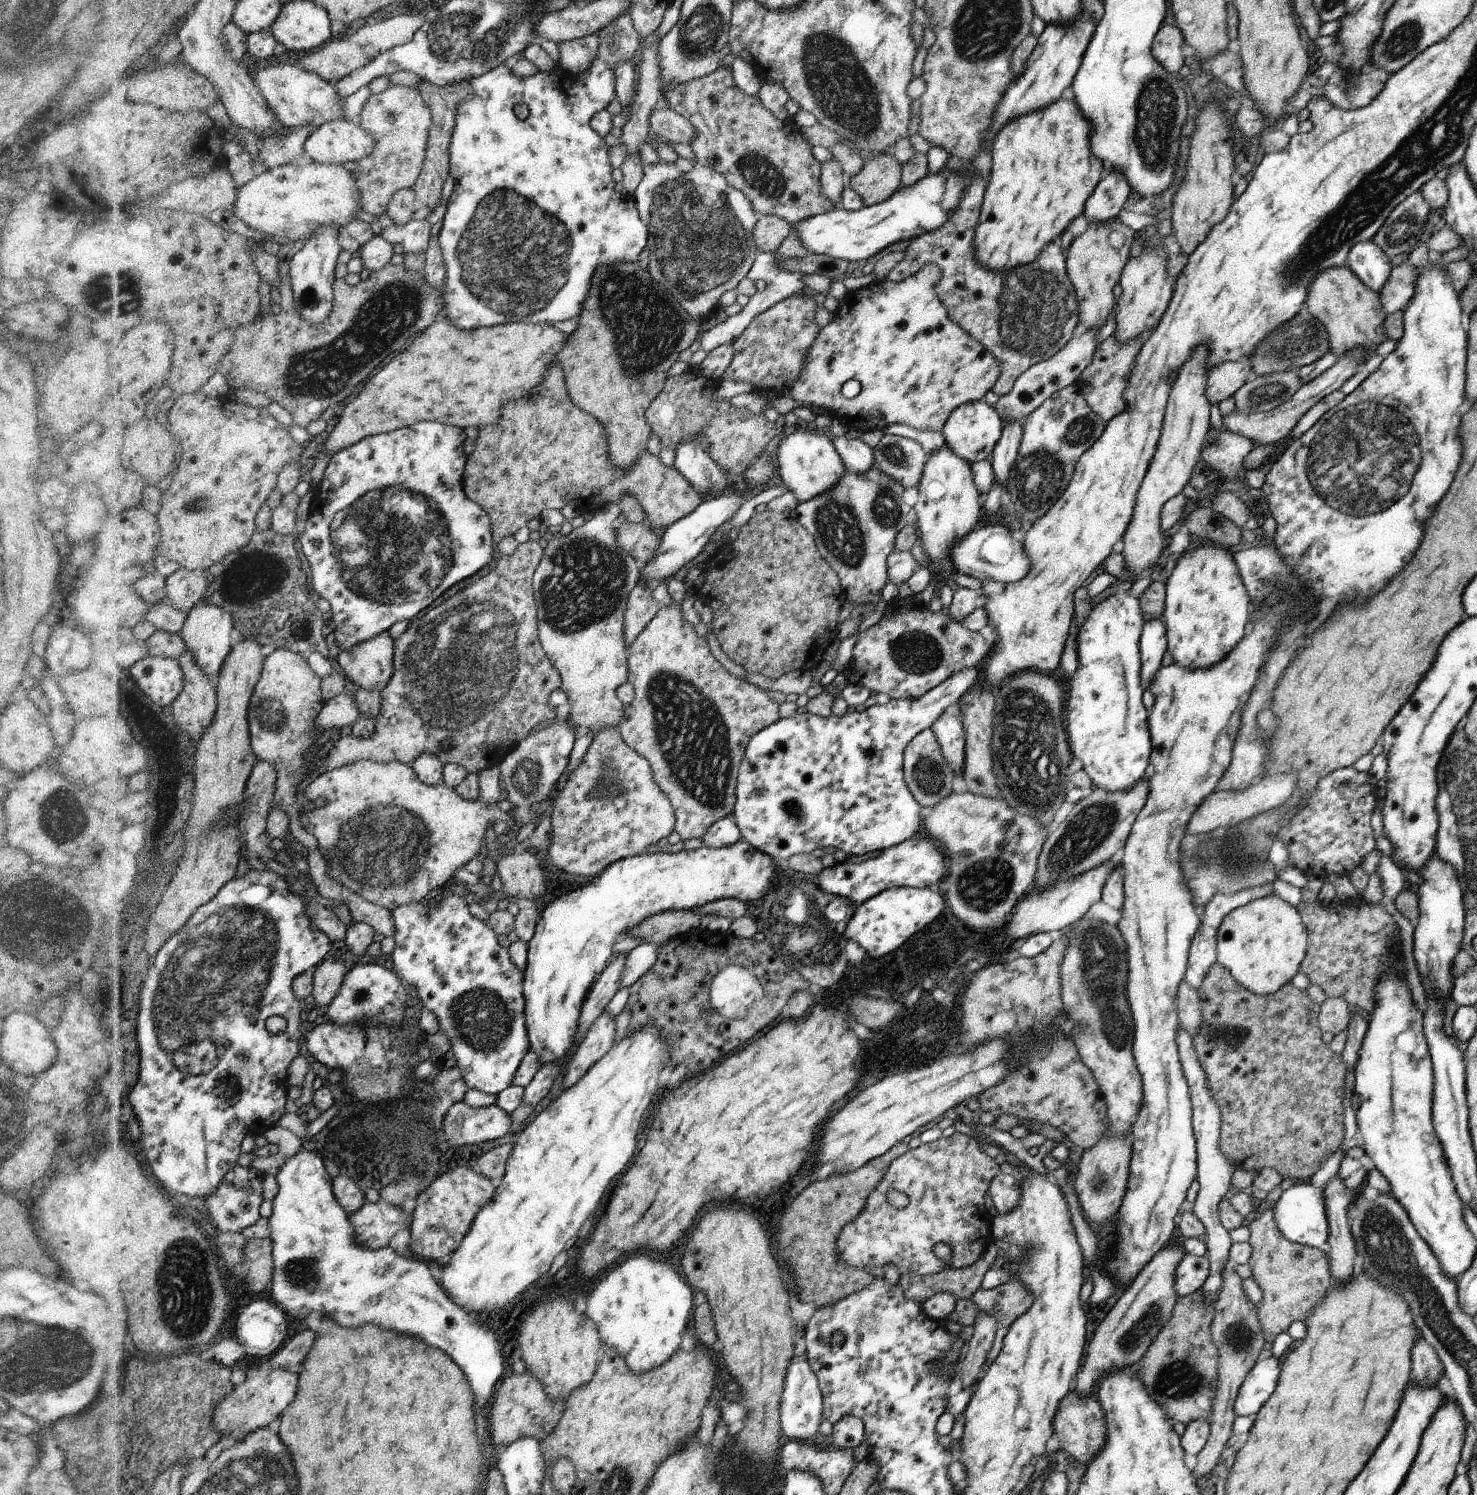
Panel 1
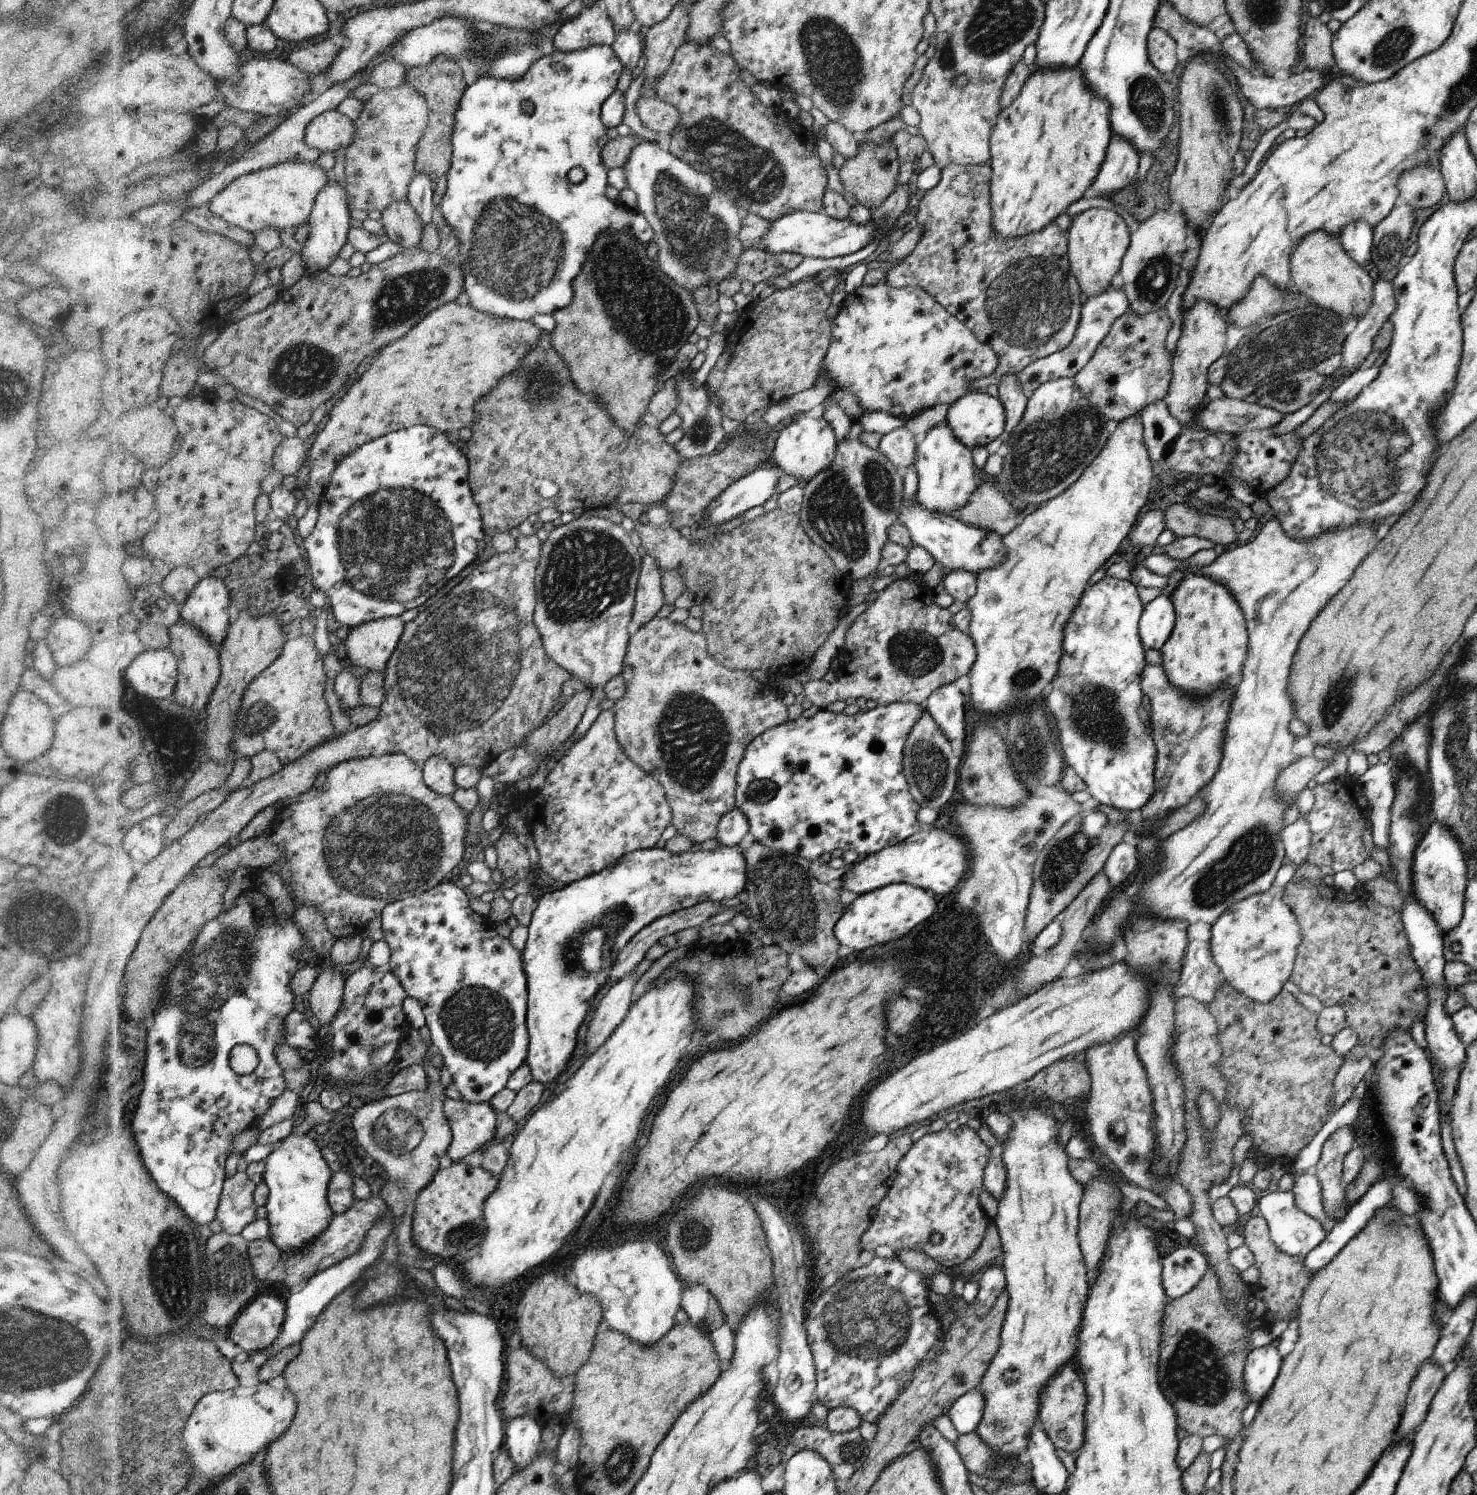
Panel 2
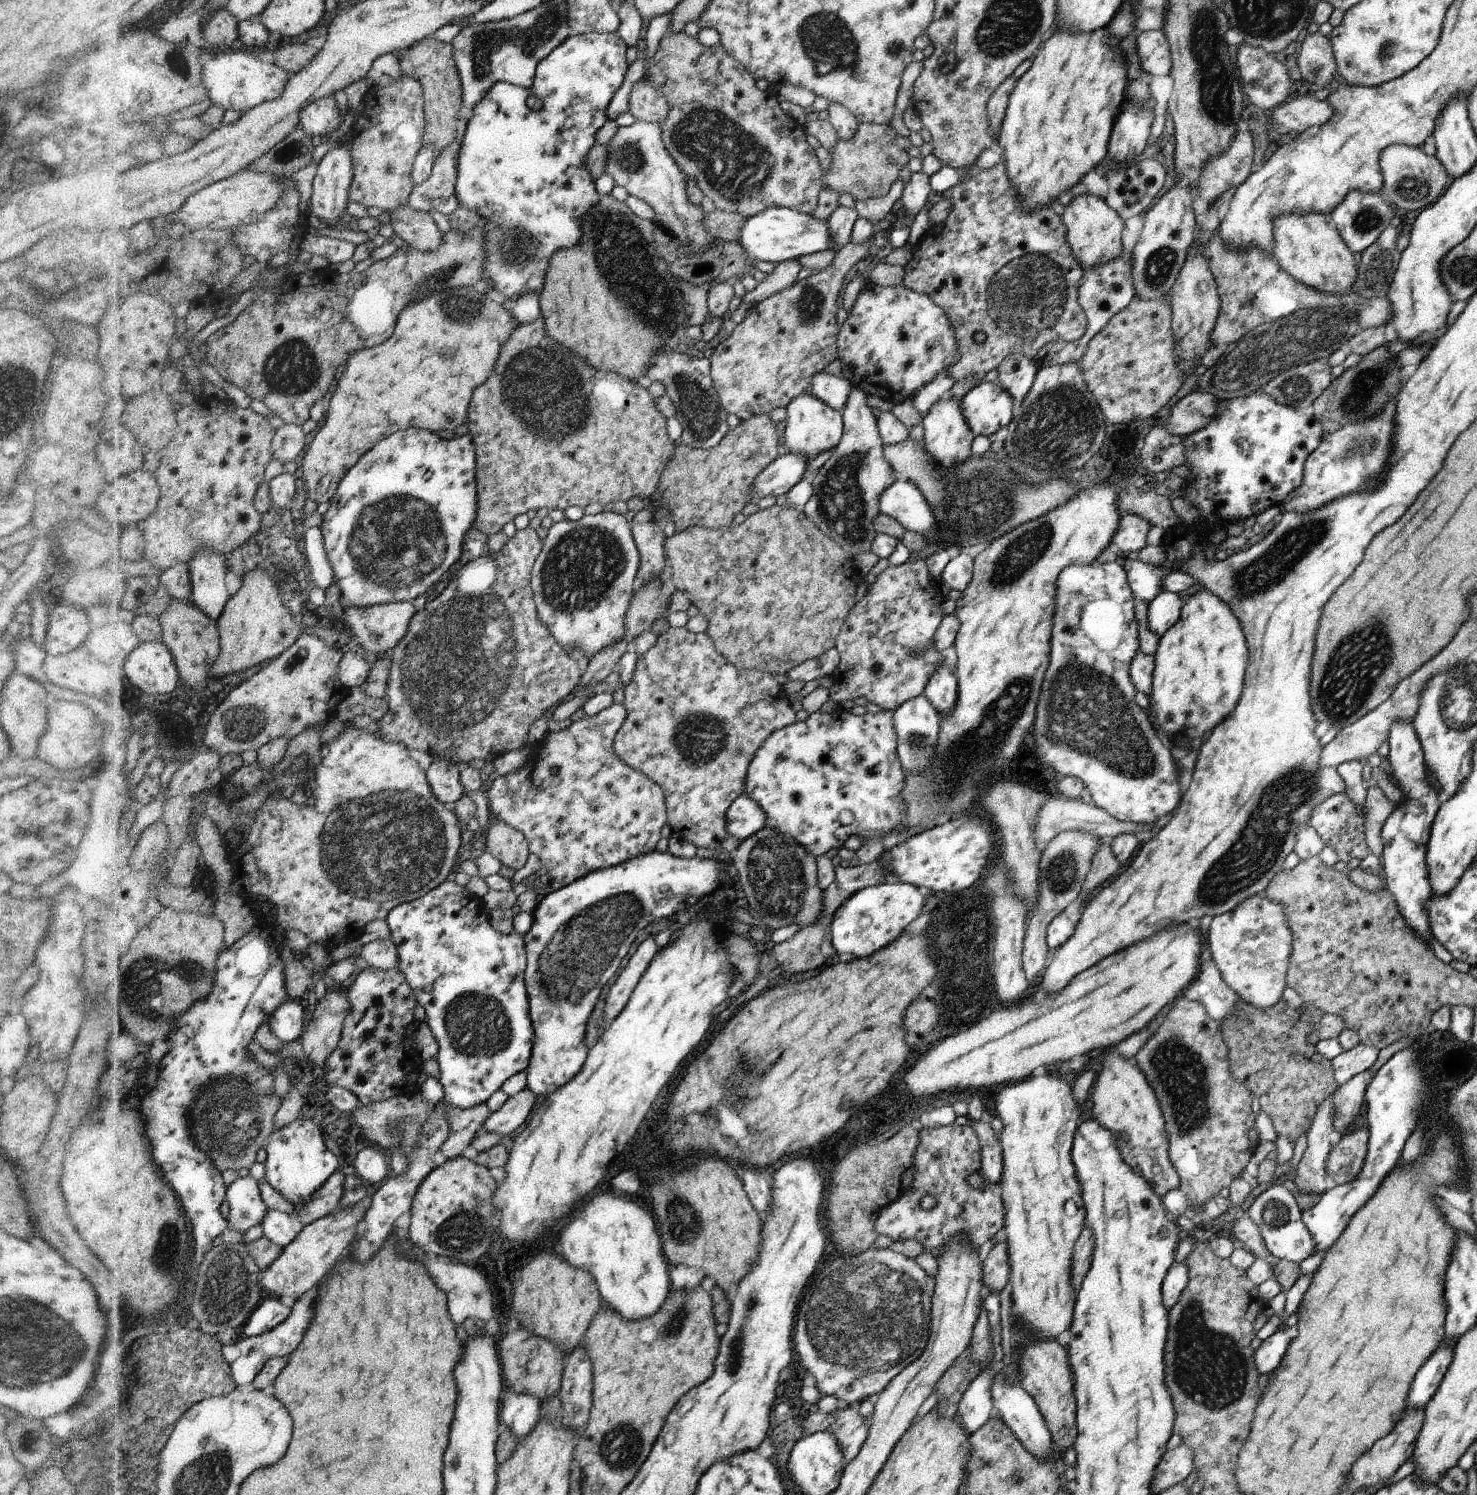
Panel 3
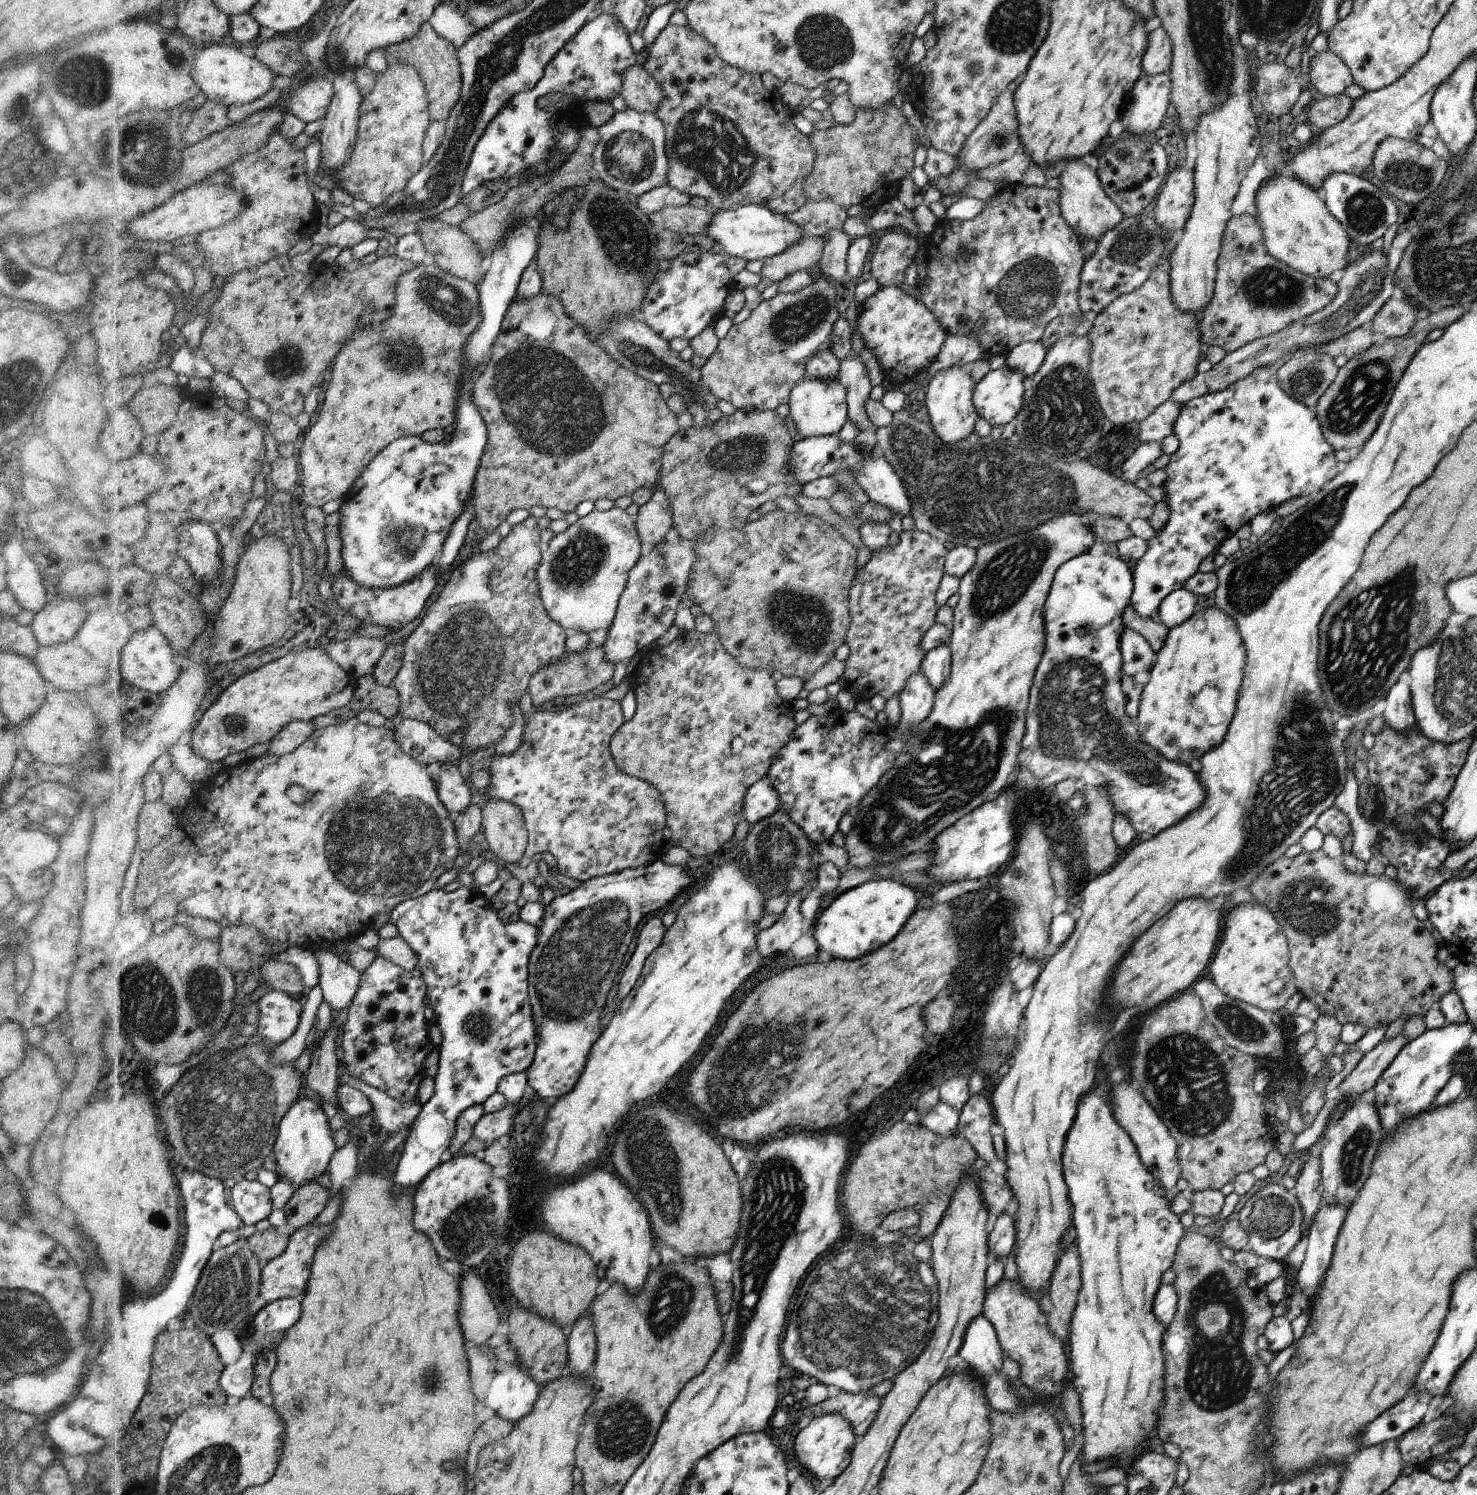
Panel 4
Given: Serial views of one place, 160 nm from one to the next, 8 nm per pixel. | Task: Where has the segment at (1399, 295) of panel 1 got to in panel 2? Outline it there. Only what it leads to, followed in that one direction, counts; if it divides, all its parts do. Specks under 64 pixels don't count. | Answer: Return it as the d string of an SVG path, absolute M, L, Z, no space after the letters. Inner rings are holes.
M1377 280L1373 287L1373 304L1370 311L1358 319L1356 330L1348 334L1341 347L1342 363L1331 377L1325 380L1322 389L1327 389L1335 380L1350 377L1359 370L1366 358L1373 352L1374 340L1395 312L1396 306L1392 282ZM1227 397L1222 400L1209 401L1199 416L1196 417L1196 424L1200 424L1207 432L1221 431L1222 433L1242 433L1243 431L1256 431L1259 429L1270 429L1276 427L1286 416L1275 409L1262 407L1251 402L1251 400L1235 400Z

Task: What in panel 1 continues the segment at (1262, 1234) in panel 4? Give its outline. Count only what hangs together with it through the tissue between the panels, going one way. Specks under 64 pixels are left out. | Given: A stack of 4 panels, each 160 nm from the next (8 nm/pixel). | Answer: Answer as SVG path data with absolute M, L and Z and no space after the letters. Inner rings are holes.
M1304 1183L1291 1186L1282 1192L1273 1207L1273 1214L1287 1240L1308 1247L1325 1248L1328 1240L1329 1227L1324 1208L1324 1192L1322 1189Z

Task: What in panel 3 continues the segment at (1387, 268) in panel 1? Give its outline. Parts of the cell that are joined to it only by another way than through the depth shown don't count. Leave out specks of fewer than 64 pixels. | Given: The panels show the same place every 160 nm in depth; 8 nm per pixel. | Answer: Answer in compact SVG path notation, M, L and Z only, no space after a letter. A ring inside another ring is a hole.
M1361 190L1350 191L1344 202L1328 214L1329 225L1338 231L1346 246L1356 255L1374 244L1385 228L1390 225L1395 208L1392 208L1378 193L1364 193Z

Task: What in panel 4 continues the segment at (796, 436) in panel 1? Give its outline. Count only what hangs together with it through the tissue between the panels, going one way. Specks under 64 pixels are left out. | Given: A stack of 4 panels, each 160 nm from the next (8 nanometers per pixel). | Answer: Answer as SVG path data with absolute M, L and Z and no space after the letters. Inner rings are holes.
M806 377L793 388L787 403L790 410L788 418L794 421L804 439L836 435L849 422L847 390L838 380L821 381Z

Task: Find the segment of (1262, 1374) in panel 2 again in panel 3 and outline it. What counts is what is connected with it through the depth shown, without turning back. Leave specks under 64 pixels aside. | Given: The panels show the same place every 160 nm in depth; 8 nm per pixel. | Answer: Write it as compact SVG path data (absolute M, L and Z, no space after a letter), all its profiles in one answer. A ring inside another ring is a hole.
M1282 1325L1274 1334L1262 1341L1255 1350L1254 1364L1260 1374L1269 1374L1282 1362L1290 1344L1290 1337Z

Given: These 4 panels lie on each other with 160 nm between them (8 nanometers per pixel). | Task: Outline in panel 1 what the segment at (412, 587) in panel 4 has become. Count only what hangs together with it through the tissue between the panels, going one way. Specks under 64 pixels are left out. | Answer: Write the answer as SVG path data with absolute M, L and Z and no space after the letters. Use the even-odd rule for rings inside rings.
M382 632L357 648L341 651L338 660L350 680L366 690L381 692L393 677L395 648L396 641L389 632Z

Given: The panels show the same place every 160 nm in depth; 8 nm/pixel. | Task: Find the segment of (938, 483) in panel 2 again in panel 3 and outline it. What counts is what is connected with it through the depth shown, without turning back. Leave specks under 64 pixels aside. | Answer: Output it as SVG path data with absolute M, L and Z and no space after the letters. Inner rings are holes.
M949 393L940 399L927 412L921 422L923 427L923 442L925 451L945 469L952 469L963 461L972 458L973 435L960 401L951 400Z

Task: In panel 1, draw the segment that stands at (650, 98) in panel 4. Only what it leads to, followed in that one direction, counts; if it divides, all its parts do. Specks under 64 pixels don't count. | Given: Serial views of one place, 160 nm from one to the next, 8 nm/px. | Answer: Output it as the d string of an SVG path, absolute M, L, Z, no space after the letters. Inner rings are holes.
M663 103L652 110L649 124L651 134L660 136L672 146L677 143L690 145L692 140L697 139L697 130L694 126L684 116L680 116Z

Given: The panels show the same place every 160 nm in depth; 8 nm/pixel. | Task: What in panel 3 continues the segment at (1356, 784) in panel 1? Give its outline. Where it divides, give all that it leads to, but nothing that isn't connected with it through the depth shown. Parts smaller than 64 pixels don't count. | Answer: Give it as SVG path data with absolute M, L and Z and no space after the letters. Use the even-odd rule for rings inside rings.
M1336 793L1317 804L1311 812L1308 823L1315 828L1326 847L1335 848L1339 861L1348 863L1352 858L1362 860L1370 854L1365 839L1363 815L1346 793Z

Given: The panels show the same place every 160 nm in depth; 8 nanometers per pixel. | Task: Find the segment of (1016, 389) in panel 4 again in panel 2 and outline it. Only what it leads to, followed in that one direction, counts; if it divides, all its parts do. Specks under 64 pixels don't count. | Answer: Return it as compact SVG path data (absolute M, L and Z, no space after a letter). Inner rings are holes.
M970 390L957 403L950 405L944 424L953 430L958 441L961 441L968 449L986 447L998 437L1004 437L1005 424L1008 422L1008 414L1005 406L999 399L989 396L987 393Z

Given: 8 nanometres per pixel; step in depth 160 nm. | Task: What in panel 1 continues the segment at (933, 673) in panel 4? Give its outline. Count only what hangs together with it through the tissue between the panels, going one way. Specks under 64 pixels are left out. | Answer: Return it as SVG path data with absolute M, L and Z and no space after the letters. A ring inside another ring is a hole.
M941 715L937 723L931 728L941 747L946 763L953 767L955 777L964 772L964 726L956 716Z

